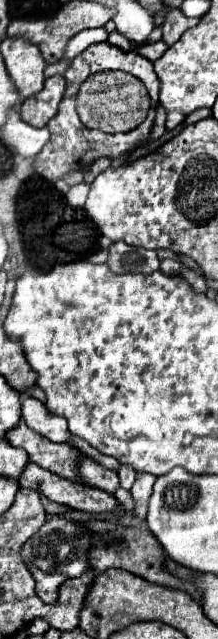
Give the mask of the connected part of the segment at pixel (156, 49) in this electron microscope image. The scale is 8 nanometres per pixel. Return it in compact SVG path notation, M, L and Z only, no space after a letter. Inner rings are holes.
M162 40L146 45L136 45L135 47L135 50L139 54L141 54L142 56L149 59L152 62L160 58L167 49L168 45L164 43Z

